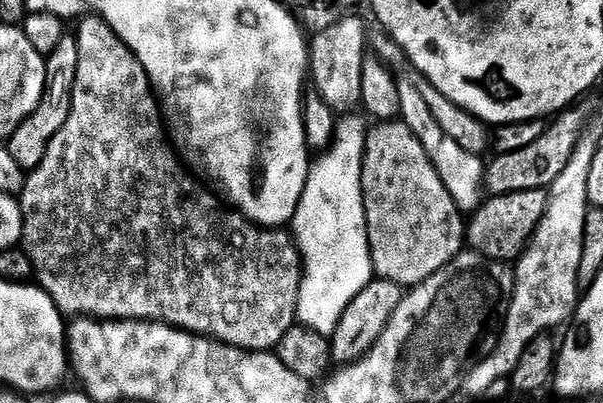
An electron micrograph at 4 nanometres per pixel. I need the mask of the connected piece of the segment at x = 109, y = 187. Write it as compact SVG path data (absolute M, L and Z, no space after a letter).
M100 16L85 17L89 18L83 19L81 27L77 30L77 51L75 51L77 67L75 68L69 115L63 128L59 128L59 132L51 140L41 163L34 170L28 171L25 187L21 189L19 195L24 218L21 242L26 256L29 257L33 265L36 285L50 294L51 300L65 316L84 316L102 320L164 320L171 326L189 330L192 334L204 334L217 339L218 342L226 342L228 346L237 346L241 350L272 351L279 344L279 340L283 340L283 332L287 332L295 325L297 290L301 286L303 263L300 253L295 252L294 239L288 233L258 226L243 216L243 224L246 224L247 230L243 232L243 240L241 240L243 244L239 248L241 264L237 270L239 270L241 280L239 282L233 280L233 316L239 316L239 318L235 318L235 326L229 324L227 320L225 322L207 322L207 308L203 304L199 304L197 298L193 299L191 295L185 292L194 284L197 271L192 266L192 256L186 251L186 247L180 244L185 235L191 232L190 228L196 225L196 216L193 218L195 208L199 210L204 207L207 200L206 195L203 196L201 188L196 182L198 179L186 169L176 149L167 141L167 130L163 125L159 99L153 93L153 83L150 82L143 64L139 64L139 60L133 55L131 48L127 48L127 44L123 44L123 40L119 40L116 32Z

